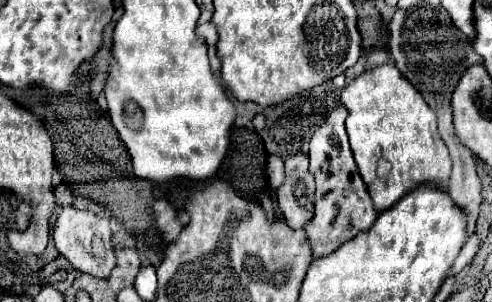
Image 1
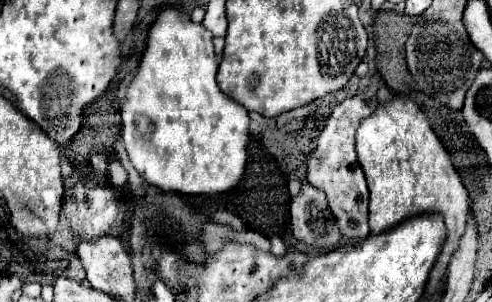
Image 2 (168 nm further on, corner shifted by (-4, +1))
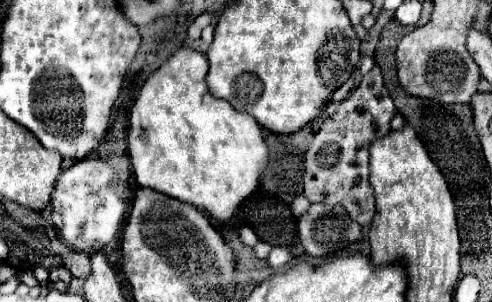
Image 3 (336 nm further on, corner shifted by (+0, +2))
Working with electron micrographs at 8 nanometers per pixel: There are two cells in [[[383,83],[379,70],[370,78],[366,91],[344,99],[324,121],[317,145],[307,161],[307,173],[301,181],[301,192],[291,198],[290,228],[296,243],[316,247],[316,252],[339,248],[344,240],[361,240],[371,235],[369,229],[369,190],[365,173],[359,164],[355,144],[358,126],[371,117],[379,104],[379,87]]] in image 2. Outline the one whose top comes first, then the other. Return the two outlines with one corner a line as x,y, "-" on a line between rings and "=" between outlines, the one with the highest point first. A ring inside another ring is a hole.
379,70
370,78
366,91
344,99
336,105
324,121
323,129
318,134
317,145
307,161
305,180
313,188
325,194
329,210
332,211
336,224
344,240
361,240
371,235
369,229
369,190
365,173
359,164
355,144
358,126
366,117
371,117
379,104
379,87
383,83
=
305,179
301,181
300,194
291,198
290,228
296,243
312,245
316,252
339,248
344,241
325,194

